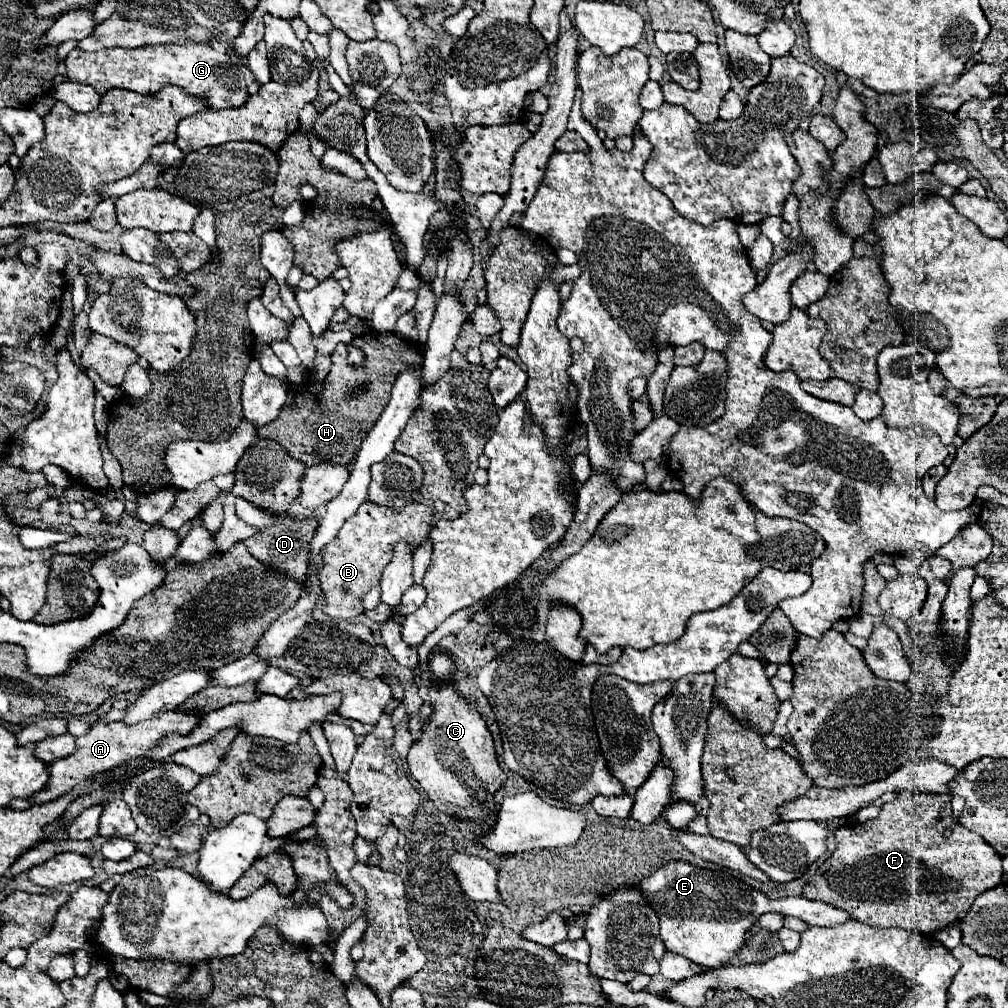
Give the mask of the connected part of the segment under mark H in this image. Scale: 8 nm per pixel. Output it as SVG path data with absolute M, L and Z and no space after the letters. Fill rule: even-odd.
M370 330L356 336L352 344L362 348L362 352L366 354L366 366L350 368L346 364L348 348L346 344L338 344L332 354L332 366L326 380L306 382L300 386L290 384L290 392L288 392L286 404L280 410L280 416L270 424L260 426L258 438L278 442L280 446L286 448L286 452L294 460L306 466L312 466L312 464L346 464L348 466L358 454L358 448L366 432L370 432L370 428L376 424L378 416L386 408L390 400L390 390L396 382L398 372L406 366L412 366L414 362L420 362L418 344L402 340L394 332L380 334ZM362 382L370 384L368 392L348 398L346 396L348 390Z

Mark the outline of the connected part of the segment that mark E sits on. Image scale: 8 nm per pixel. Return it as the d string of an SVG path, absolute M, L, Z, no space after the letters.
M676 860L664 864L652 872L652 876L626 888L638 890L638 886L642 886L648 904L660 918L660 938L666 950L706 968L718 968L740 954L740 950L746 946L746 932L766 912L804 918L810 926L836 926L852 920L848 912L838 910L826 902L808 900L804 896L770 900L762 892L748 888L742 880L726 872L704 870Z

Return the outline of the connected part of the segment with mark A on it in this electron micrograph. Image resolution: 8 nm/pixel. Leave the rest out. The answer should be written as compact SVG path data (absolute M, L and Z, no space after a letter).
M172 710L168 714L162 714L162 716L156 716L156 718L150 718L150 720L144 720L144 722L138 722L134 726L126 726L122 722L96 722L94 728L90 728L84 736L76 738L76 752L70 754L68 758L62 758L62 760L54 760L48 764L48 774L50 774L50 780L46 782L46 788L42 788L42 792L34 794L30 800L34 804L42 804L42 802L50 802L50 800L56 800L58 796L70 792L76 784L80 784L82 780L90 778L92 774L102 774L106 770L112 770L114 766L122 764L124 760L130 760L130 758L138 758L138 756L144 756L144 752L148 748L152 748L158 740L162 740L166 734L170 732L178 732L178 734L186 734L186 732L192 732L192 728L198 724L200 716L194 716L194 712L180 712L180 710Z

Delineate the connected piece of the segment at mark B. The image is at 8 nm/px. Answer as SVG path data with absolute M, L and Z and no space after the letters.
M370 500L360 504L358 512L346 520L338 536L322 550L322 570L318 576L322 598L326 602L322 610L332 618L342 620L362 614L362 596L368 592L368 588L380 584L382 570L392 560L394 544L404 540L412 546L412 550L416 550L428 540L432 520L434 510L424 504L406 504L402 510L390 510L388 506L374 504Z

